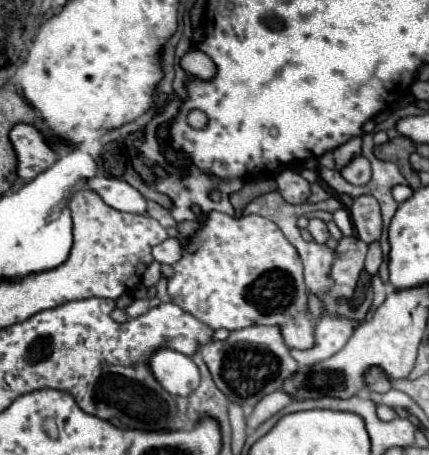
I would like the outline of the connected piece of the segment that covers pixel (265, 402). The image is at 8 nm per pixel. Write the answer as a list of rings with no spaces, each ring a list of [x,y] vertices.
[[[273,392],[273,394],[269,394],[269,396],[265,396],[257,406],[255,406],[255,410],[253,410],[253,414],[249,416],[249,420],[247,420],[247,424],[251,426],[251,428],[257,428],[261,422],[265,422],[269,416],[273,416],[273,414],[277,414],[283,406],[287,406],[291,402],[291,398],[285,394],[285,392]]]

